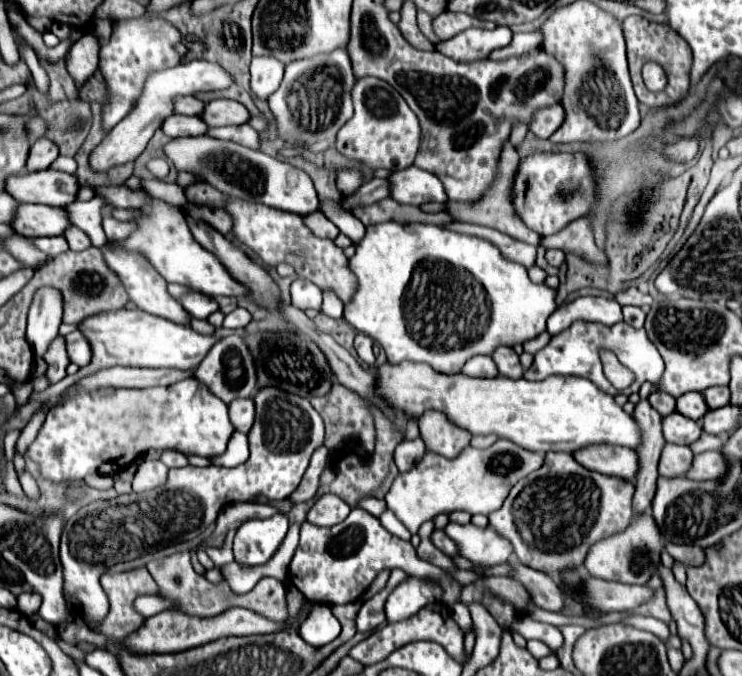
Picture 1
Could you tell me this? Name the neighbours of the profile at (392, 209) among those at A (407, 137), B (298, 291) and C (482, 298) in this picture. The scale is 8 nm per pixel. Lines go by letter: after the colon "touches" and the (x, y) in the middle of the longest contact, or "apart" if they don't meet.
A: apart
B: apart
C: touches (404, 222)

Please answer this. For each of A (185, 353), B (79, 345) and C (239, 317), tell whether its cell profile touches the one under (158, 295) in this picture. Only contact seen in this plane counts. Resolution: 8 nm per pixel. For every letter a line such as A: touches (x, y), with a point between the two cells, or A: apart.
A: touches (161, 317)
B: apart
C: apart

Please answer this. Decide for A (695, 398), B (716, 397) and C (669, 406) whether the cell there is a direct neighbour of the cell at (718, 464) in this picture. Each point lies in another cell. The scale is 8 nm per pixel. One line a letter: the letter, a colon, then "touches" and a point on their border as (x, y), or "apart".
A: apart
B: apart
C: apart

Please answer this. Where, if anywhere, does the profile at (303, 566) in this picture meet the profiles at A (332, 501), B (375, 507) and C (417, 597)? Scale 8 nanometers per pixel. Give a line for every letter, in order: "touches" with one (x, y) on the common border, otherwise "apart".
A: touches (319, 525)
B: touches (367, 511)
C: touches (422, 578)

